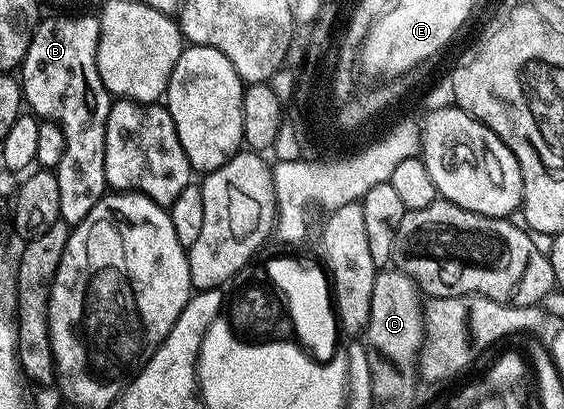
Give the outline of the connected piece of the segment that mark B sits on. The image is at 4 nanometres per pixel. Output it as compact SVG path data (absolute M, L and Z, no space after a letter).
M46 17L39 20L34 28L32 43L24 55L20 66L20 84L25 104L34 109L42 109L41 116L58 122L64 131L64 159L56 167L60 183L60 218L73 227L86 218L88 211L96 207L101 197L107 196L106 168L106 124L112 104L112 94L104 87L96 63L100 27L98 17Z

